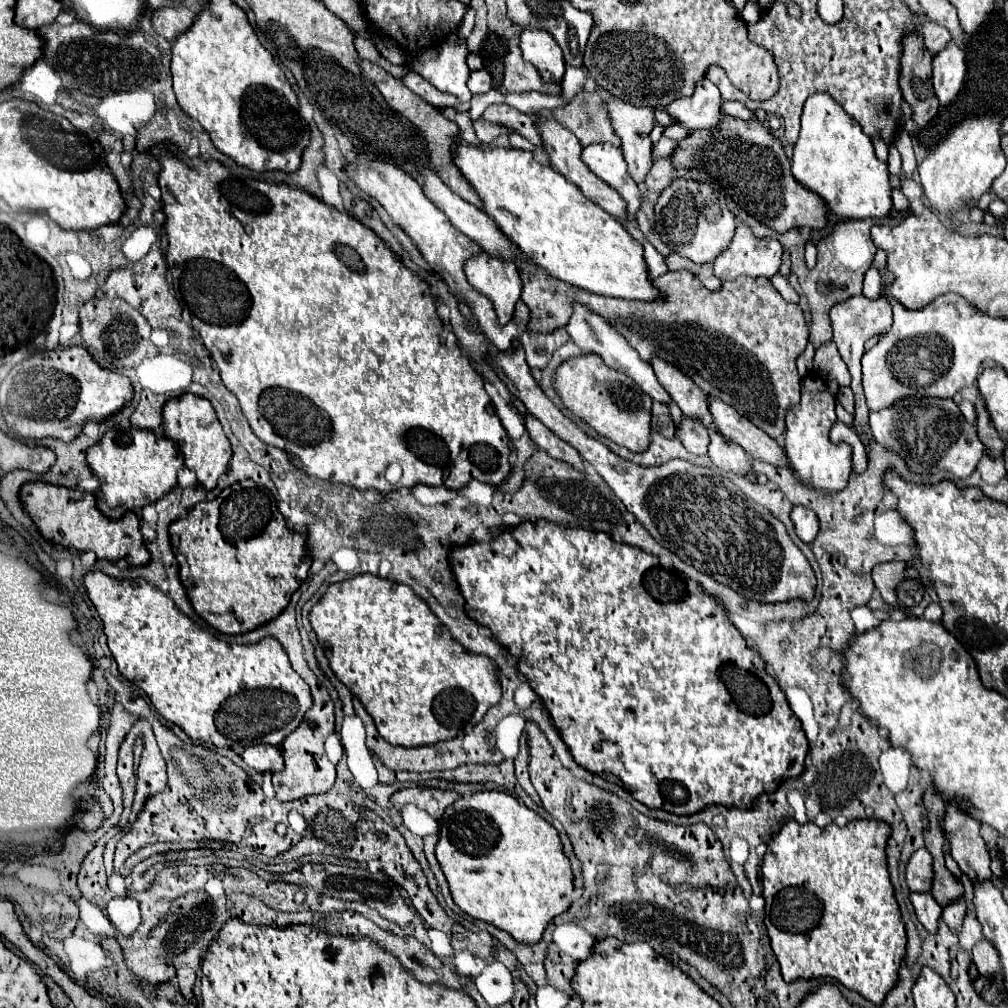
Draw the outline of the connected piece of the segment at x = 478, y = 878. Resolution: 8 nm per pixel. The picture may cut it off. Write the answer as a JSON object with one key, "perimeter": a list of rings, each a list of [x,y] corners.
{"perimeter":[[[497,790],[495,792],[475,792],[471,796],[461,796],[459,800],[455,800],[455,804],[451,804],[451,808],[447,808],[447,812],[443,812],[443,816],[439,818],[439,842],[435,846],[435,856],[437,856],[439,866],[441,866],[447,882],[449,882],[449,890],[451,890],[451,896],[453,896],[455,904],[465,914],[469,914],[471,918],[479,918],[483,922],[489,922],[489,924],[509,932],[517,942],[533,944],[535,940],[541,940],[539,936],[543,934],[543,930],[549,924],[549,920],[559,916],[559,914],[563,914],[571,906],[571,902],[573,902],[573,874],[571,874],[569,860],[563,854],[563,844],[559,840],[557,830],[547,820],[543,820],[537,812],[533,812],[525,804],[519,804],[519,800],[513,798],[511,794],[497,792]]]}

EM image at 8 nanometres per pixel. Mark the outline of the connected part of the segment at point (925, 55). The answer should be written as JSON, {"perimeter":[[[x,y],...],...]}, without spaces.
{"perimeter":[[[907,34],[903,38],[899,86],[903,98],[913,108],[913,120],[919,126],[925,126],[937,114],[939,106],[931,84],[931,60],[933,54],[927,52],[919,34]]]}

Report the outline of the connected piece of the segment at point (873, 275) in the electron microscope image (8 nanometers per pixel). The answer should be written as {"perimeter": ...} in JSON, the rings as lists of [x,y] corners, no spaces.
{"perimeter":[[[871,266],[871,270],[865,274],[863,292],[869,292],[869,298],[873,298],[873,300],[881,296],[881,274],[879,274],[879,268]]]}

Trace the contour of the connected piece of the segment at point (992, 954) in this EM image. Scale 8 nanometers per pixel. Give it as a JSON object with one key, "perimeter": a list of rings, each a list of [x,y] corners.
{"perimeter":[[[981,940],[975,948],[973,948],[973,962],[979,970],[981,976],[987,978],[995,978],[1001,972],[1001,962],[999,962],[999,954],[997,950],[991,946],[991,942]]]}

